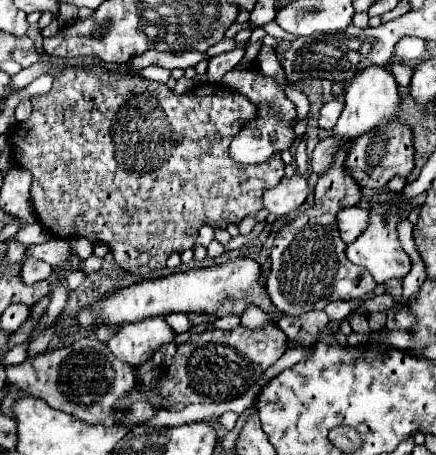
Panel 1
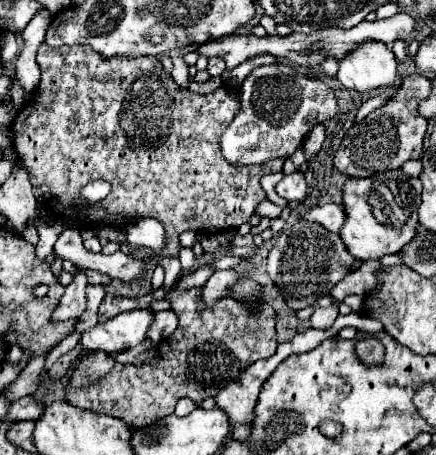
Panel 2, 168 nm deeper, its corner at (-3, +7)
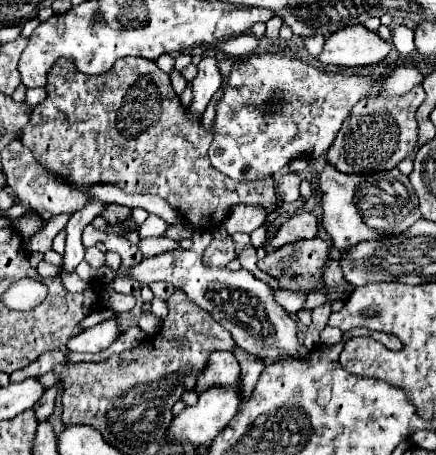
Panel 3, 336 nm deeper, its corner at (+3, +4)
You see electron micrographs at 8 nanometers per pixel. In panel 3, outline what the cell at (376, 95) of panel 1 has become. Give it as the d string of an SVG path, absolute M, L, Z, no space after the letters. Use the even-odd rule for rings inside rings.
M363 25L345 27L343 31L333 33L323 47L319 61L323 65L335 67L371 67L381 63L391 51L391 45L385 43L377 33L371 33Z

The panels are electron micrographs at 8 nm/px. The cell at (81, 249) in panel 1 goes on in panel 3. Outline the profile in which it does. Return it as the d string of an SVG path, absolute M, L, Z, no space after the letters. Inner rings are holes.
M89 247L89 249L85 249L85 261L87 261L93 269L97 269L97 267L101 267L101 265L105 263L105 255L103 255L97 247Z

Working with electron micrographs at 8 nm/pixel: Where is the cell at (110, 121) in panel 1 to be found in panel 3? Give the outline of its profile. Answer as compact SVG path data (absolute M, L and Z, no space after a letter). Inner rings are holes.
M57 59L57 63L49 69L49 75L47 75L47 85L45 85L45 91L47 91L47 97L43 103L39 103L35 107L35 111L29 115L29 123L27 127L21 131L21 143L27 145L31 149L31 153L35 155L35 159L53 175L61 177L63 181L67 181L69 185L75 185L75 187L85 187L85 185L91 185L91 183L111 183L111 185L117 185L119 189L123 189L125 193L133 195L133 193L153 193L153 195L159 195L163 197L177 213L181 213L181 219L185 219L195 231L209 231L209 233L215 233L221 223L227 219L229 211L235 207L235 205L259 205L259 207L265 207L265 211L275 211L277 207L277 195L275 195L275 183L273 183L273 177L265 177L265 179L259 179L259 181L233 181L229 179L227 175L219 173L211 163L209 163L209 157L207 157L207 149L209 149L209 143L213 139L213 129L205 129L201 119L193 119L189 115L189 109L185 109L181 105L181 99L179 95L173 91L173 87L169 85L169 75L163 73L155 61L147 61L147 59L119 59L105 75L85 75L81 71L77 71L77 67L73 67L73 61L69 59Z

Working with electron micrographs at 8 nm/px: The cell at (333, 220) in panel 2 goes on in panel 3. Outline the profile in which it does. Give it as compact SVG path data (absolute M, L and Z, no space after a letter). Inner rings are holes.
M297 213L291 219L287 219L281 229L277 231L277 235L271 239L273 247L281 247L285 243L291 241L299 241L299 239L311 239L319 233L319 219L313 213Z

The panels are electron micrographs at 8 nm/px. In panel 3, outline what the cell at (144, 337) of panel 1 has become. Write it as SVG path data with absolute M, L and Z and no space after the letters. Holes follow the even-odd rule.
M111 317L79 335L69 339L67 349L69 351L79 351L79 353L101 353L107 349L113 341L117 341L121 335L121 325L117 317Z

